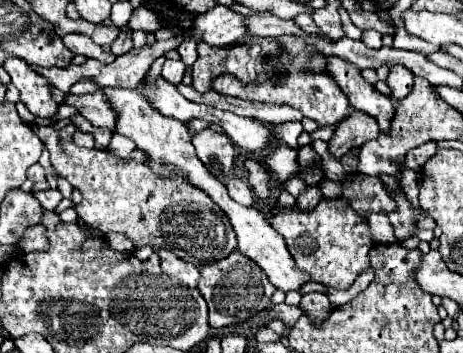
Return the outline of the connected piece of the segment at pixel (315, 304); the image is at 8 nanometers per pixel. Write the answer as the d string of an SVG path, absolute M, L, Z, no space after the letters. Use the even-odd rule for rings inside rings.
M314 291L314 293L302 295L300 309L302 309L312 321L322 321L322 319L326 319L326 317L330 315L332 305L330 305L330 301L328 301L328 297L326 297L324 293Z

